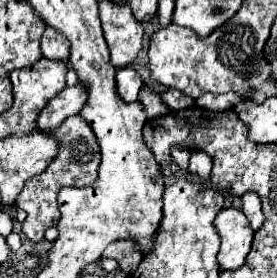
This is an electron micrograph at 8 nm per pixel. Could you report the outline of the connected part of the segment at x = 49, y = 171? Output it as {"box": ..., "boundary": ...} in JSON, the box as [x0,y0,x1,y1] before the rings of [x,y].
{"box":[16,116,100,242],"boundary":[[[70,116],[62,126],[58,126],[54,130],[54,136],[60,144],[58,156],[50,162],[50,166],[42,174],[30,178],[16,198],[16,206],[26,212],[22,232],[32,242],[40,242],[44,238],[44,232],[48,228],[56,226],[56,222],[60,220],[60,212],[58,212],[58,204],[56,204],[56,196],[58,196],[60,188],[64,188],[64,186],[80,186],[80,188],[92,186],[98,178],[100,148],[98,148],[92,128],[88,126],[88,122],[84,122],[82,116]]]}

